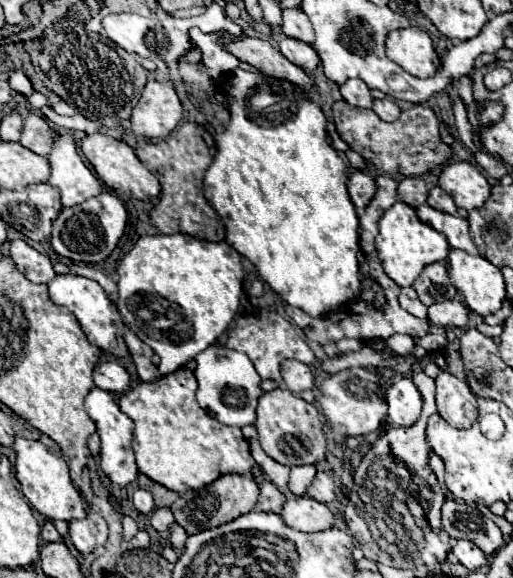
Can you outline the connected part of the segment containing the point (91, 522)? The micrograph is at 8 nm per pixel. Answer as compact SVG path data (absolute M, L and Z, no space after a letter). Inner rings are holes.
M90 509L90 517L86 517L82 521L70 521L68 527L70 527L72 545L82 555L92 553L96 547L104 545L106 539L108 539L108 525L106 525L106 521L100 515L96 515L92 509Z

